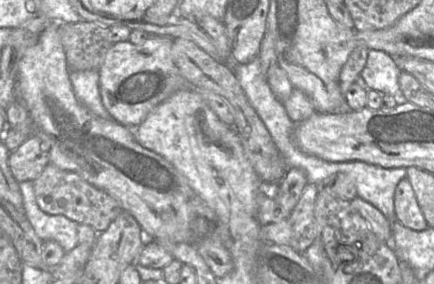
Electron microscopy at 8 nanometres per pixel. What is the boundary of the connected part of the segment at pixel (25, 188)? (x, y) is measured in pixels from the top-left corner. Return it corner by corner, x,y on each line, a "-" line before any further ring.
23,181
18,185
23,201
23,213
36,235
42,241
58,242
65,252
75,248
79,244
77,231
79,224
62,215
43,212
36,202
32,181

